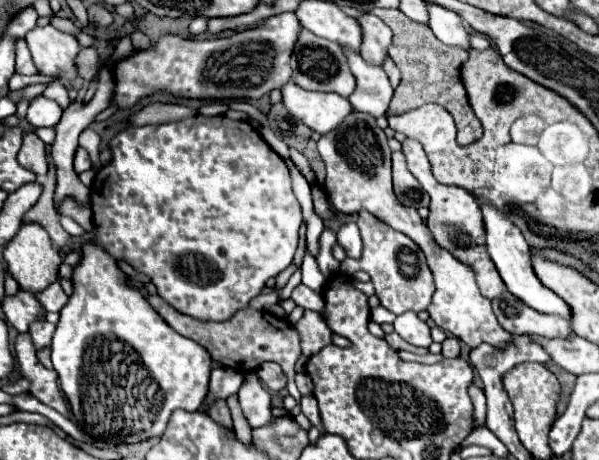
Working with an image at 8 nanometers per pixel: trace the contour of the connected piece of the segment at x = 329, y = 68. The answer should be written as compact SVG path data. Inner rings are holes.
M306 28L300 30L292 58L290 58L290 68L292 68L292 80L300 84L306 90L318 90L318 92L336 92L344 98L348 98L354 92L354 76L346 64L346 58L342 56L342 50L338 44L324 40L320 36L314 36Z

